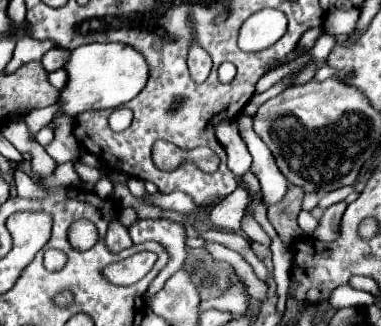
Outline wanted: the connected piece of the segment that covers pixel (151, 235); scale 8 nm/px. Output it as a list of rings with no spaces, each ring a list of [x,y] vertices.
[[[199,211],[187,213],[185,221],[173,221],[173,219],[137,219],[131,227],[129,227],[129,235],[133,239],[133,243],[141,243],[141,241],[157,241],[159,245],[165,247],[165,251],[169,253],[169,261],[167,265],[159,271],[159,275],[151,281],[145,297],[151,299],[155,293],[159,293],[159,289],[163,287],[163,283],[169,279],[169,275],[173,275],[187,259],[187,249],[185,249],[185,237],[187,237],[187,223],[193,223]]]

